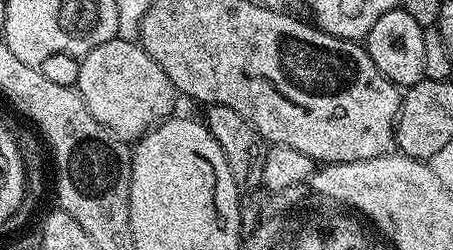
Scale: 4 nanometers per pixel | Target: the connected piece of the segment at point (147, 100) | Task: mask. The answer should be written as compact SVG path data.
M118 37L111 38L106 44L98 44L98 48L80 59L75 89L79 91L86 108L98 124L102 124L117 138L129 144L135 143L143 134L147 134L169 117L175 111L172 109L176 106L176 98L178 99L178 92L172 87L172 81L168 79L166 72L162 72L162 68L146 53L139 41L127 42Z

